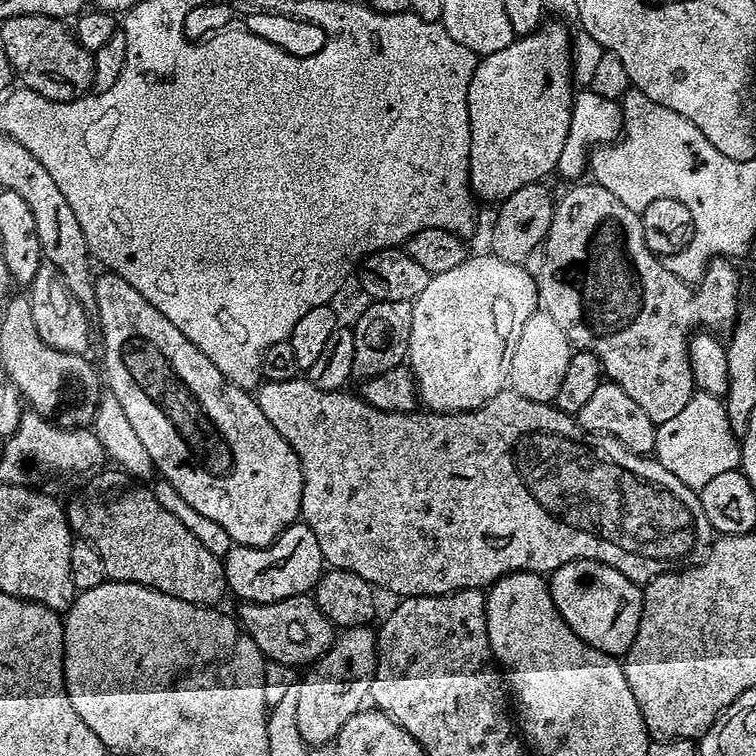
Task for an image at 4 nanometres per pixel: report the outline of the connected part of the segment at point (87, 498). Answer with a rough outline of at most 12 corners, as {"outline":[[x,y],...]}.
{"outline":[[119,470],[66,511],[108,580],[219,605],[221,557]]}

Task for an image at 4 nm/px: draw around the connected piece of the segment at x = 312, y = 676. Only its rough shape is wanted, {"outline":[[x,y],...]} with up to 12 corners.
{"outline":[[375,627],[343,629],[295,685],[298,731],[331,745],[365,707]]}

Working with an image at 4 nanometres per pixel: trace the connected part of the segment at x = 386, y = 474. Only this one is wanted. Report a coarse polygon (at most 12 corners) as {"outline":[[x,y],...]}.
{"outline":[[511,390],[254,395],[328,568],[396,598],[714,540],[651,455]]}

